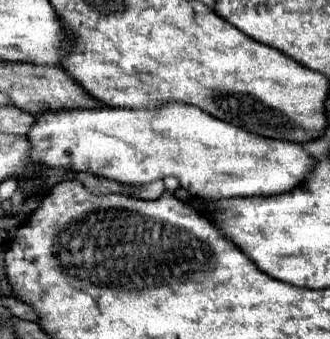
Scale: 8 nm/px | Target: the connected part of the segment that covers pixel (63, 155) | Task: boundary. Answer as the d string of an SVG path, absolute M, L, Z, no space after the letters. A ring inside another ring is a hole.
M165 103L155 109L121 109L105 105L93 109L45 109L33 117L35 121L27 137L31 143L31 159L41 165L101 175L129 185L147 185L157 179L177 177L189 195L203 199L285 193L297 187L313 167L313 161L301 145L249 133L185 103Z

